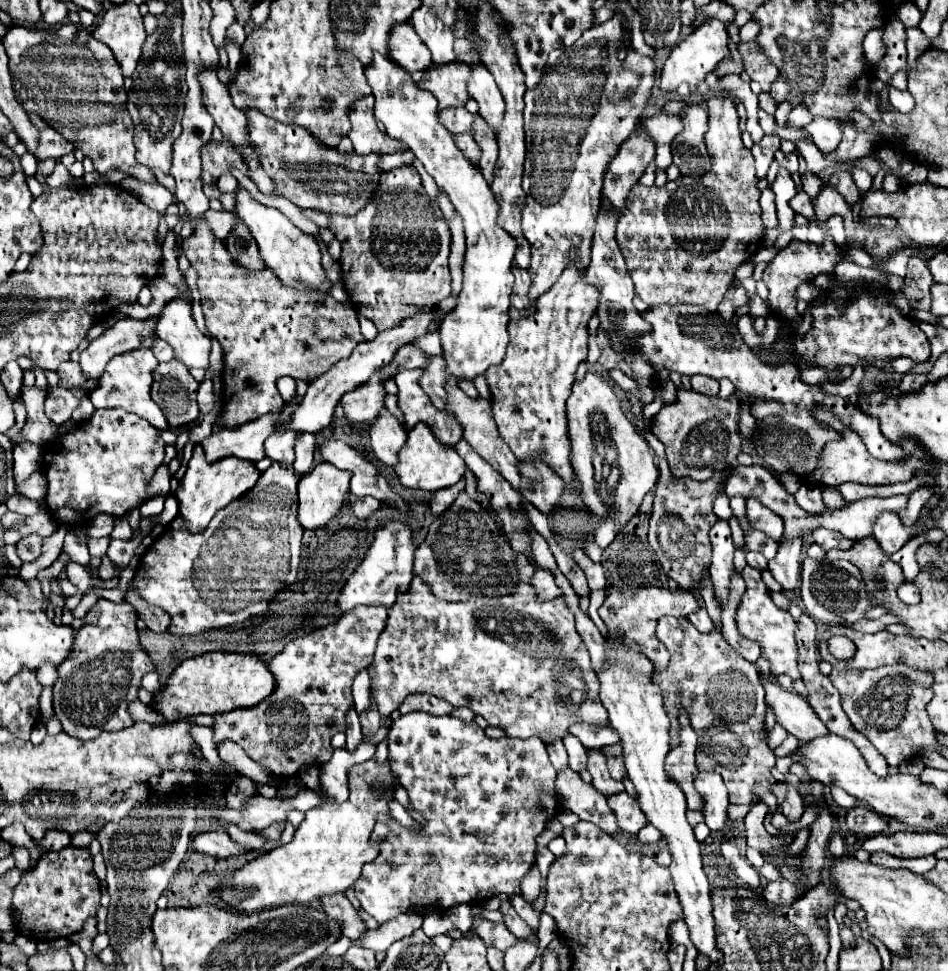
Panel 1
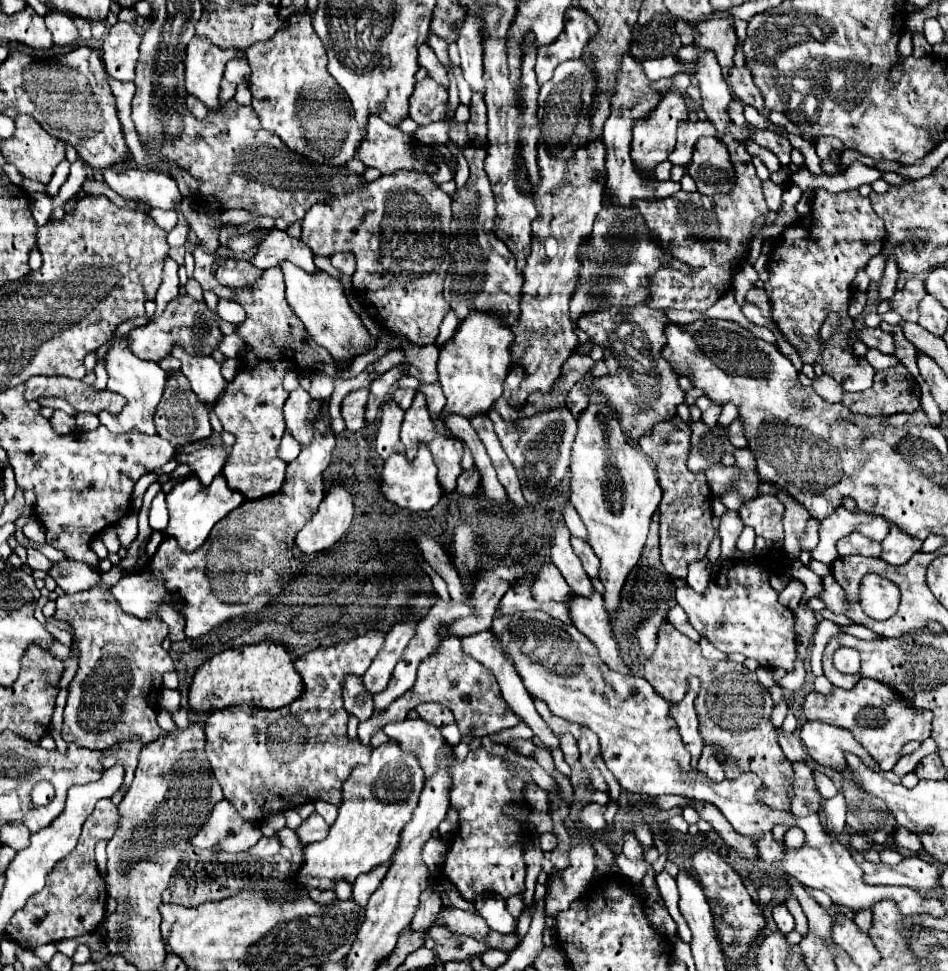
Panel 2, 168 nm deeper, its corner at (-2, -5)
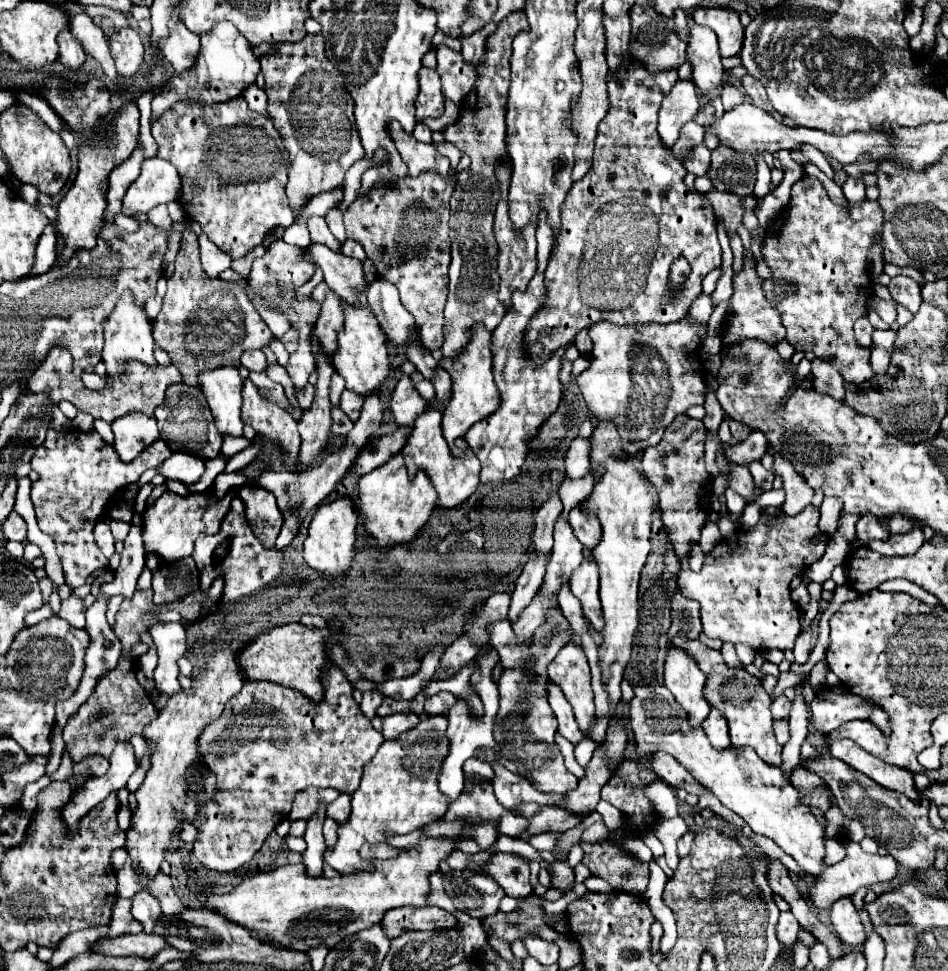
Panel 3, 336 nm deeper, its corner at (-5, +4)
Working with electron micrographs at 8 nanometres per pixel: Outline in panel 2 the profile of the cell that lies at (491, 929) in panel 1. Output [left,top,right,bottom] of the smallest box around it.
[436,908,490,940]

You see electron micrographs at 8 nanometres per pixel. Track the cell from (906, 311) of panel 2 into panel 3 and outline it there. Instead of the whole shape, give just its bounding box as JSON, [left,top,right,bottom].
[887,277,921,313]

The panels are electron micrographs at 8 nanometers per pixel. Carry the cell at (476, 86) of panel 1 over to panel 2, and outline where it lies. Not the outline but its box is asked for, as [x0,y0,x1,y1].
[458,16,486,94]

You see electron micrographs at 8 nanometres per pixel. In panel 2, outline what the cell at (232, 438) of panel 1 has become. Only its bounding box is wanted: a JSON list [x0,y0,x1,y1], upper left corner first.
[176,444,226,486]

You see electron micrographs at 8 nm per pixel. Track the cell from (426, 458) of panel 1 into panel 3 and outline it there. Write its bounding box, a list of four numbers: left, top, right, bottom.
[357,455,437,549]

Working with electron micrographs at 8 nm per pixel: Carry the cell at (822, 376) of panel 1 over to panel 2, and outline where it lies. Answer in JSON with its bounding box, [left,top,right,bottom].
[812,374,842,402]

